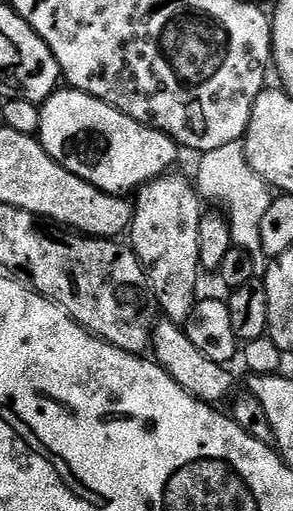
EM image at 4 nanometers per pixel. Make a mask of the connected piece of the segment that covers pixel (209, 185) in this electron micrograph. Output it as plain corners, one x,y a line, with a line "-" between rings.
243,142
222,145
222,149
210,149
203,152
199,159
200,164
194,174
196,194
205,204
217,203
221,207
219,210
226,216
228,232
235,246
248,255
259,256
262,252
262,217
266,217
266,209
270,209
274,195
264,179
250,169

